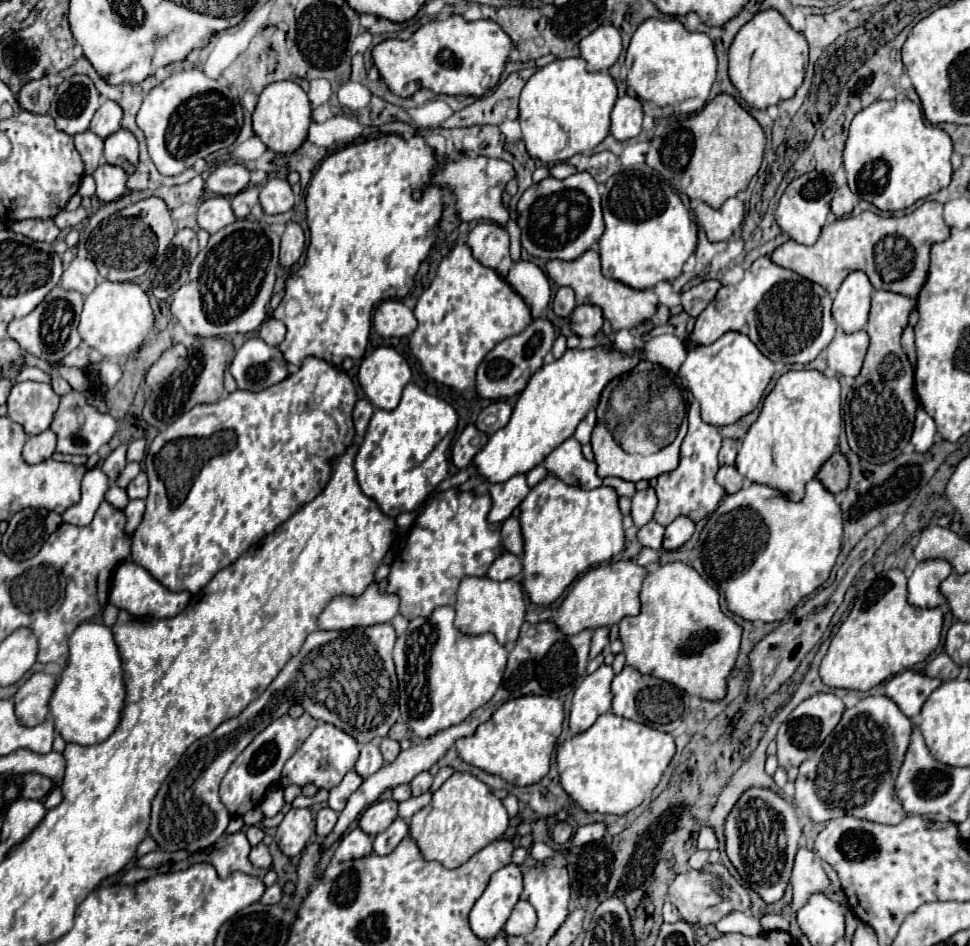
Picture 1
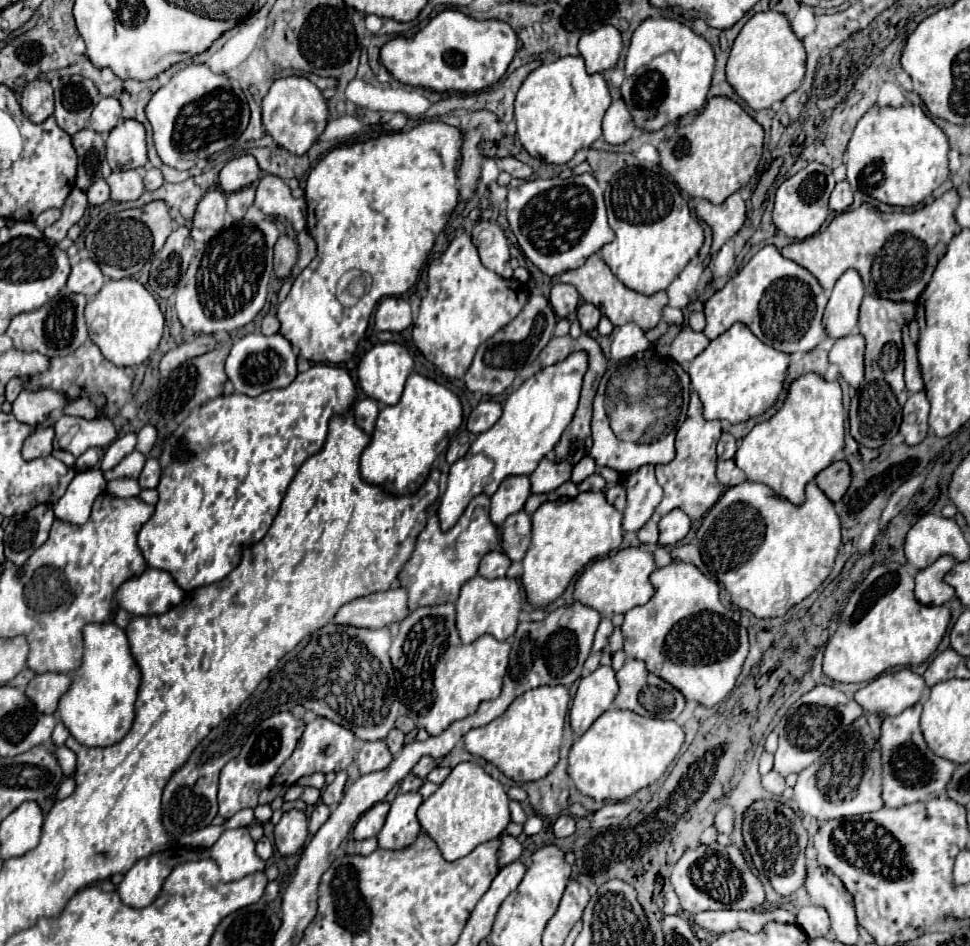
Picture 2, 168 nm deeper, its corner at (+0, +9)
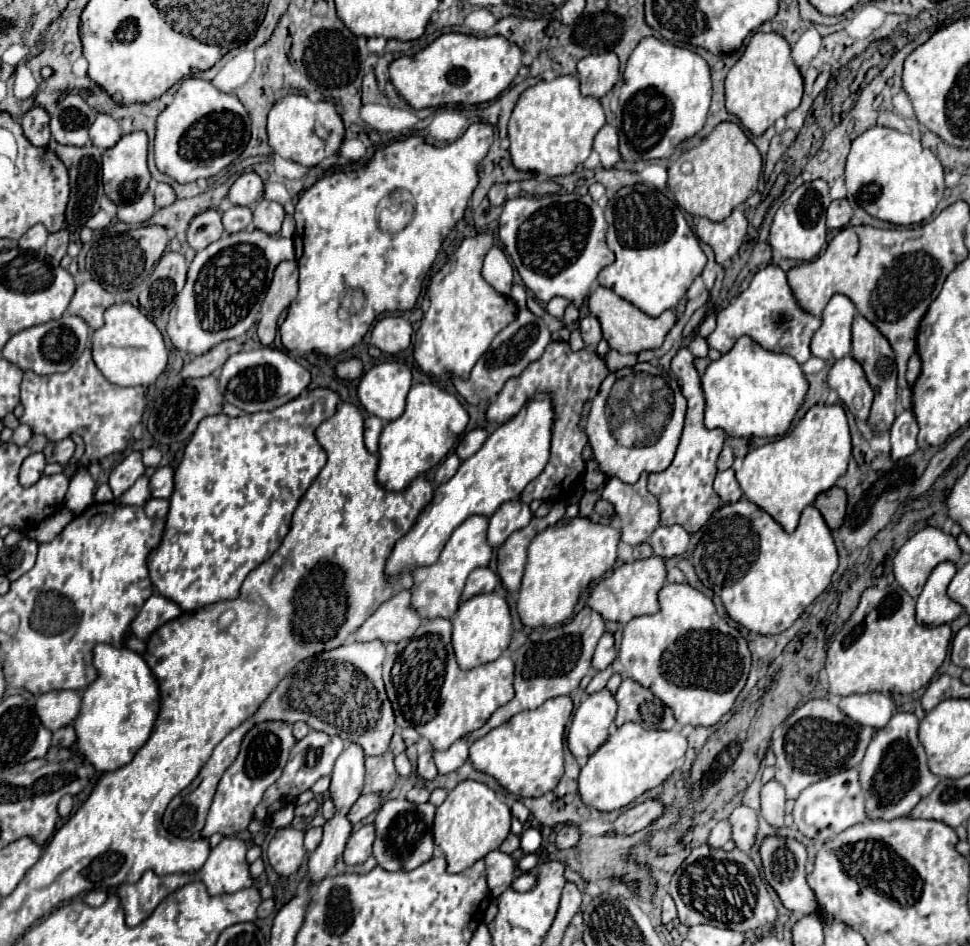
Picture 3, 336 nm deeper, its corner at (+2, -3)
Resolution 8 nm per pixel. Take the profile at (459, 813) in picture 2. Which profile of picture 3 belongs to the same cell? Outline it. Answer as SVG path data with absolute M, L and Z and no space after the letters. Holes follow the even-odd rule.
M465 779L453 791L449 791L443 805L437 807L433 821L433 841L447 859L449 873L461 873L477 859L483 859L489 851L499 849L511 829L511 811L497 799L495 791L479 781Z

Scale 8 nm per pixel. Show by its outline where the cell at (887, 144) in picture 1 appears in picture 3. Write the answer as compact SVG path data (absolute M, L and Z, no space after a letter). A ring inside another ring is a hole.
M881 125L867 129L853 141L845 165L845 185L847 195L853 197L859 207L895 225L913 225L931 217L945 191L939 157L911 133Z

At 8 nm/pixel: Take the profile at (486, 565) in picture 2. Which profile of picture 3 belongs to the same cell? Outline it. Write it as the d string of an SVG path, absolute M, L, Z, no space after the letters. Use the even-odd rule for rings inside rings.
M489 567L475 569L469 575L469 579L467 579L467 585L465 585L465 591L463 591L463 599L467 599L467 595L477 595L477 593L483 593L483 591L493 591L497 583L499 583L499 575L495 571L491 571Z

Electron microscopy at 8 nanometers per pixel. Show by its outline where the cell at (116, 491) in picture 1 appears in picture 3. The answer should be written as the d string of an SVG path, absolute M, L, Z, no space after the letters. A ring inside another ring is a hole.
M143 475L143 477L139 477L137 481L135 481L135 485L133 487L129 487L117 501L121 503L121 505L143 505L147 499L151 497L151 493L149 493L149 479Z

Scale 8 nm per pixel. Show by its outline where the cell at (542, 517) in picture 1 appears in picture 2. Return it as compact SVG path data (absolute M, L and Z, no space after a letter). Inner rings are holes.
M579 493L575 499L543 503L533 515L533 537L523 559L520 578L527 601L533 607L545 607L563 595L571 579L593 559L607 557L623 541L623 513L607 503L603 493Z

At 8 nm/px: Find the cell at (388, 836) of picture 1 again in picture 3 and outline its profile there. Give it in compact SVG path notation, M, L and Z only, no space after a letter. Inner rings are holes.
M403 797L385 801L377 811L377 819L375 819L377 837L373 843L373 855L377 863L387 871L399 871L399 869L411 871L421 863L429 861L433 857L433 847L435 847L431 835L433 815L435 815L435 807L431 803L417 805Z

